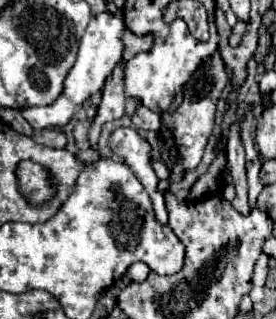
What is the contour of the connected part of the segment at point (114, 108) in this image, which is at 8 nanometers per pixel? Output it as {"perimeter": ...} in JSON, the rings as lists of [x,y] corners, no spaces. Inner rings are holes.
{"perimeter":[[[118,65],[102,89],[102,103],[98,105],[98,115],[88,129],[90,149],[98,149],[98,139],[102,125],[110,119],[120,119],[124,115],[124,65]]]}

